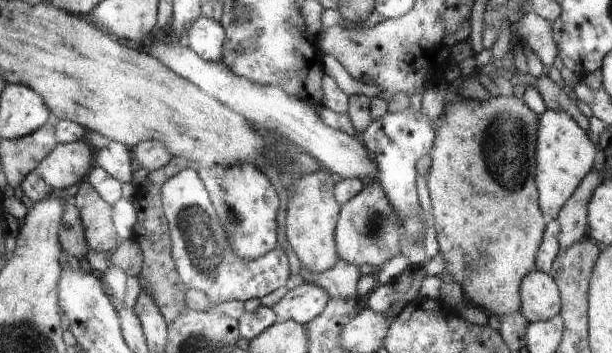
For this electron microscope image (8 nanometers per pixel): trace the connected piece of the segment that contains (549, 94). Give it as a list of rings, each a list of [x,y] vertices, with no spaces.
[[[546,72],[537,78],[534,86],[540,92],[548,110],[568,112],[582,130],[590,130],[589,118],[578,109],[576,102],[568,97],[567,89],[560,88]]]

